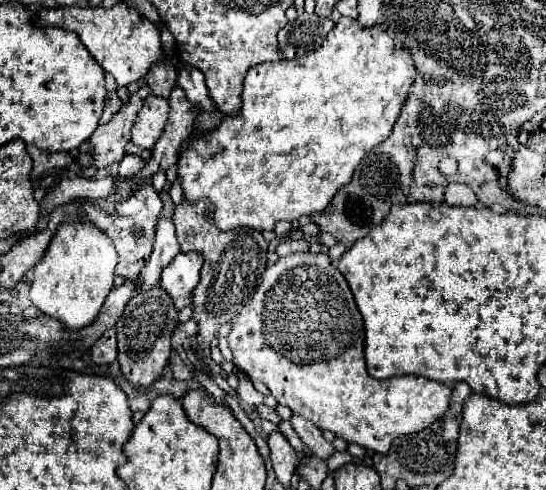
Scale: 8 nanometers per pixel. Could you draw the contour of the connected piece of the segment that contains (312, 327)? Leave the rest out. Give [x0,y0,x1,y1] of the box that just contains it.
[229,252,451,454]

